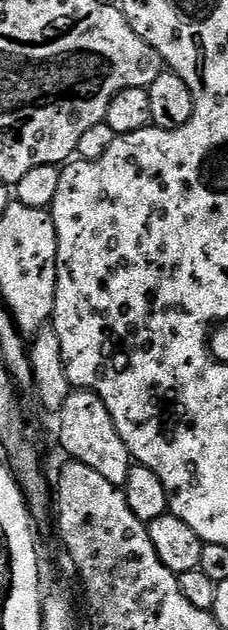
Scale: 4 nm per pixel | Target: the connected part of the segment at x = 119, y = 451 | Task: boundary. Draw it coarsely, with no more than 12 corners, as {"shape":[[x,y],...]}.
{"shape":[[73,388],[57,438],[124,488],[135,465],[95,392]]}

